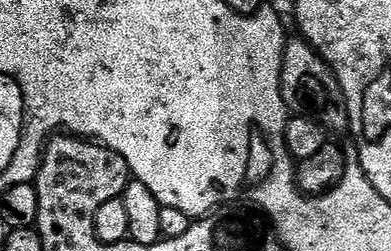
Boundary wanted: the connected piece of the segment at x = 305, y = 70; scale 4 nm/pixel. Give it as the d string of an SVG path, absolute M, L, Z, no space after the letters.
M303 38L289 39L284 45L284 60L280 62L280 89L284 104L292 116L316 120L326 130L349 127L348 103L340 89L338 78L323 58Z

